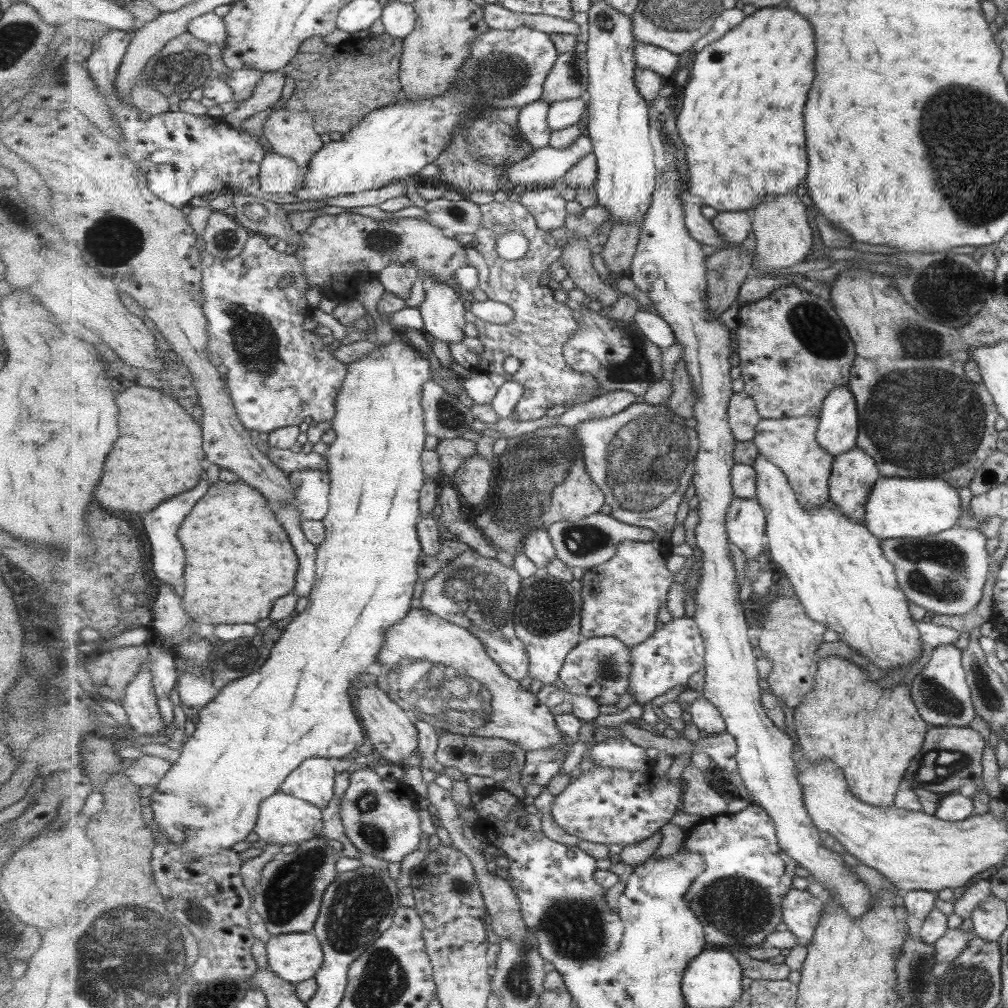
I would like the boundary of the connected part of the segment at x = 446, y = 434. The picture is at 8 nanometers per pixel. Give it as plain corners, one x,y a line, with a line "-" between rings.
437,380
423,385
422,405
426,414
426,431
443,439
463,436
472,430
475,416
467,404
447,392

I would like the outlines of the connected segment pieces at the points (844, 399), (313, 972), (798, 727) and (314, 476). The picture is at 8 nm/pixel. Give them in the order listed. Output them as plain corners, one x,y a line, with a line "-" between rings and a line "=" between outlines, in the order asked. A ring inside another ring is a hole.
836,388
826,398
818,428
819,444
835,457
858,447
861,417
855,395
=
314,932
272,936
266,947
270,969
294,985
315,979
322,969
325,953
=
840,656
824,658
818,664
817,682
807,696
806,703
794,711
794,730
802,754
810,762
832,760
843,766
850,793
871,806
892,806
895,793
902,786
902,777
917,756
929,725
918,714
914,703
905,696
905,686
893,686
891,690
875,686
871,676
860,666
=
305,469
289,474
296,492
295,503
303,518
322,521
330,509
330,473
317,469

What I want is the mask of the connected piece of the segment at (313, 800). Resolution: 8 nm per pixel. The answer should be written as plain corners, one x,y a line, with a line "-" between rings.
307,758
287,777
280,790
323,810
335,796
336,774
328,758

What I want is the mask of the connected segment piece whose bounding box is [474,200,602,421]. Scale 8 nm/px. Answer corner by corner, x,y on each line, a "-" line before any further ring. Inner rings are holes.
504,201
481,205
484,212
481,231
475,233
478,252
483,255
489,266
489,288
485,290
488,298
504,302
516,312
513,322
505,325
493,324
477,319
476,326
479,340
485,345
479,366
475,371
494,372
507,382
519,382
524,386
523,398
519,401
515,418
519,421
538,421
547,415
551,406
561,405
568,408
575,404
589,402
602,394
598,390
598,382
592,374
581,374
567,363
566,342
580,329
573,318
573,304
560,303
553,299
553,290
539,284
543,272
559,260
563,247
557,246
557,239
539,227
538,220
521,202
-
507,233
523,233
529,240
529,250
523,258
505,260
496,249
497,239
-
514,356
520,361
520,367
513,375
503,370
503,360

